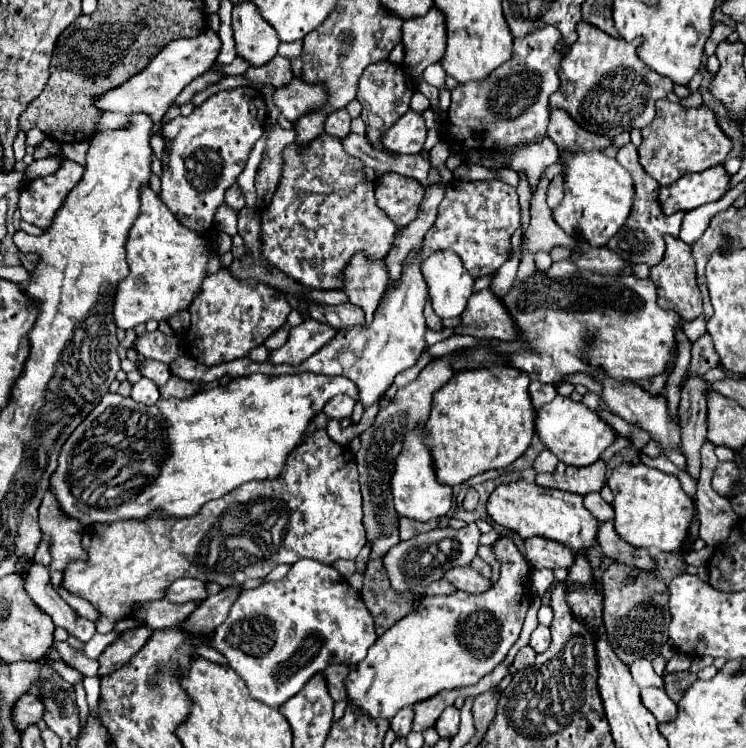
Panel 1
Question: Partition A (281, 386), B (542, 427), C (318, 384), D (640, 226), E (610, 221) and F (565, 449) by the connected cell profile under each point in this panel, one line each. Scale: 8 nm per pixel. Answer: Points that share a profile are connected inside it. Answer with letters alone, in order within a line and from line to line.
A C
B F
D
E

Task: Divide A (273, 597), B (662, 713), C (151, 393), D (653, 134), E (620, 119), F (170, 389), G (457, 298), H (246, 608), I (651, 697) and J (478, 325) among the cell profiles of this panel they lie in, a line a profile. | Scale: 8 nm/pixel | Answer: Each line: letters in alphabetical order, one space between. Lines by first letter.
A H
B I
C
D
E
F
G
J

